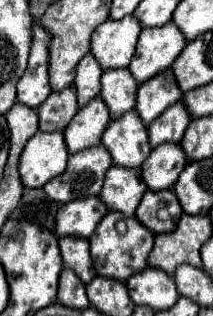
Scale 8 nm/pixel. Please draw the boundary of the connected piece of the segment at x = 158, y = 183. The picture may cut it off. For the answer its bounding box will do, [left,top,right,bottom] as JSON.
[142,144,188,190]

